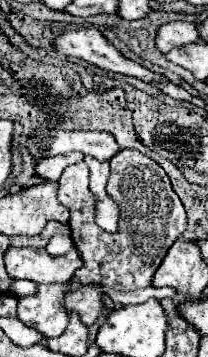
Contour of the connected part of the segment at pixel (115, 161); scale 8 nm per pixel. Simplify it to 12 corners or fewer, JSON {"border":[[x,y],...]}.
{"border":[[136,150],[110,160],[120,230],[94,224],[86,162],[64,170],[82,284],[134,290],[186,230],[166,172]]}

